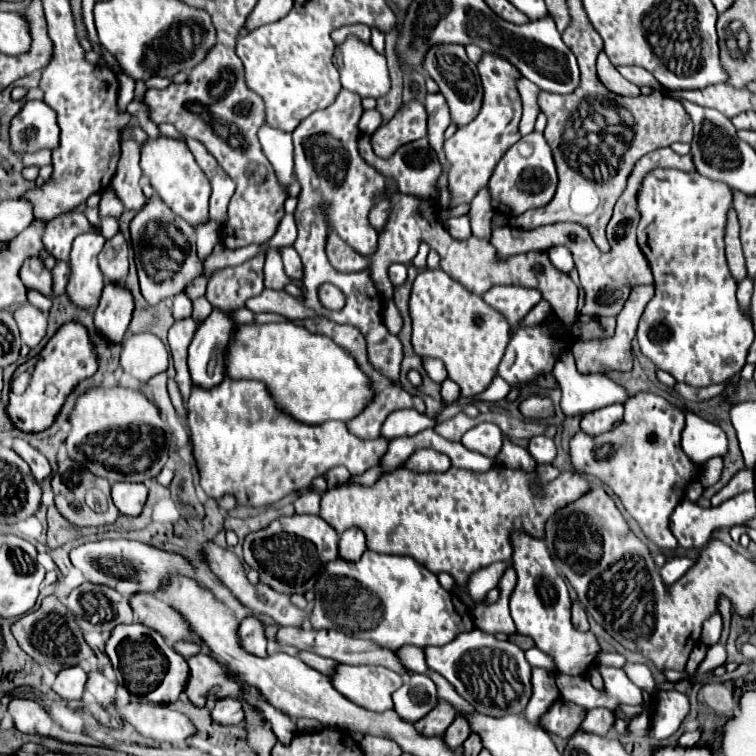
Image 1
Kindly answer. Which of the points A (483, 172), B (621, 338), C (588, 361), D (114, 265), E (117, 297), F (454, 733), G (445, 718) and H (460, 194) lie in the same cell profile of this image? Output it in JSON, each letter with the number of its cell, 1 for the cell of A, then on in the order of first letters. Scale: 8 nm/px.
{"A":1,"B":2,"C":2,"D":3,"E":4,"F":5,"G":6,"H":1}

